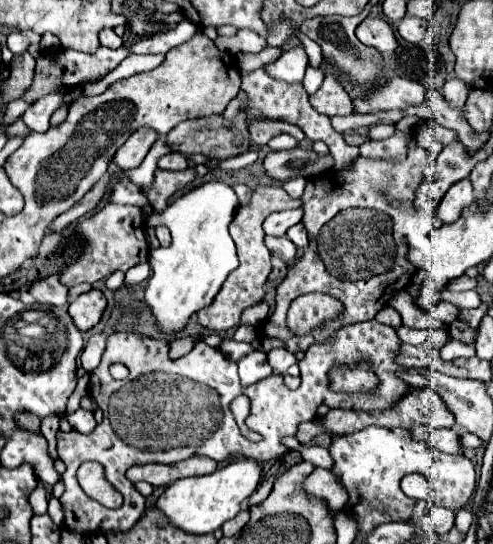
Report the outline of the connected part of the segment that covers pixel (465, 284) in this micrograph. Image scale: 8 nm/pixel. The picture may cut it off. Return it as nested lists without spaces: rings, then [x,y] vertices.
[[[459,276],[459,278],[455,278],[453,282],[449,282],[447,290],[453,290],[453,292],[461,292],[461,290],[473,290],[473,288],[475,288],[475,284],[477,284],[477,280],[467,278],[467,276]]]

